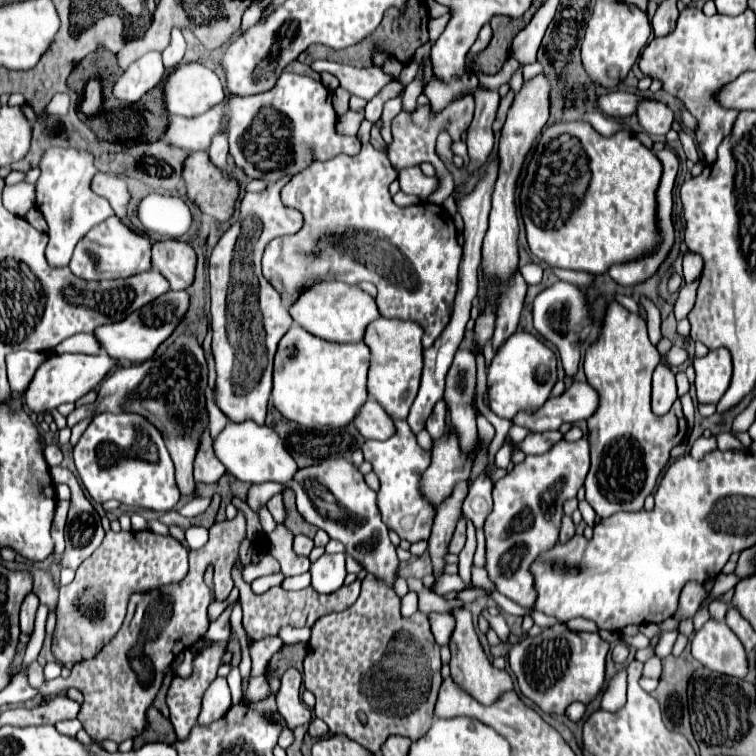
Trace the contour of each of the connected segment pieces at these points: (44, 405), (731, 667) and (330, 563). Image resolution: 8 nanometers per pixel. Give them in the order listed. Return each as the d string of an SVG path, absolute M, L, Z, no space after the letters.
M54 354L54 356L48 356L42 362L42 366L38 368L38 372L34 374L30 386L24 390L26 406L34 414L42 414L42 412L52 412L54 408L58 408L64 402L76 402L80 396L84 396L86 392L96 388L98 382L108 374L108 370L114 364L116 364L116 360L112 360L108 354L100 354L100 356Z
M710 618L692 636L692 656L706 668L744 678L746 676L746 650L738 636L724 624Z
M322 554L310 566L312 588L322 594L330 594L344 584L346 568L344 568L344 554Z

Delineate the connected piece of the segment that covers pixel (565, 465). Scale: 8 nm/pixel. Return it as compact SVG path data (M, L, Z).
M560 440L546 454L526 456L524 462L516 464L512 472L494 484L492 498L494 508L484 522L486 532L486 572L496 592L514 600L516 604L530 608L534 604L534 578L530 564L536 556L558 542L558 530L562 520L562 504L574 498L584 486L584 478L590 466L588 440L576 442Z

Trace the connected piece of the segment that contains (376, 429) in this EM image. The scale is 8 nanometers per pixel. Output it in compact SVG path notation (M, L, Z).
M372 398L364 402L362 410L358 410L358 414L354 416L352 424L356 426L356 430L364 438L386 440L386 438L390 438L394 434L394 422L392 422L392 418Z

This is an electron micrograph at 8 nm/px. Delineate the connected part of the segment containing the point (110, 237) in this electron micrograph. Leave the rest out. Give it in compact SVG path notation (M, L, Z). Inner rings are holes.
M112 216L102 224L96 224L78 244L68 268L84 280L110 280L110 278L126 278L152 268L150 264L150 248L152 242L146 236L132 232L120 218Z

